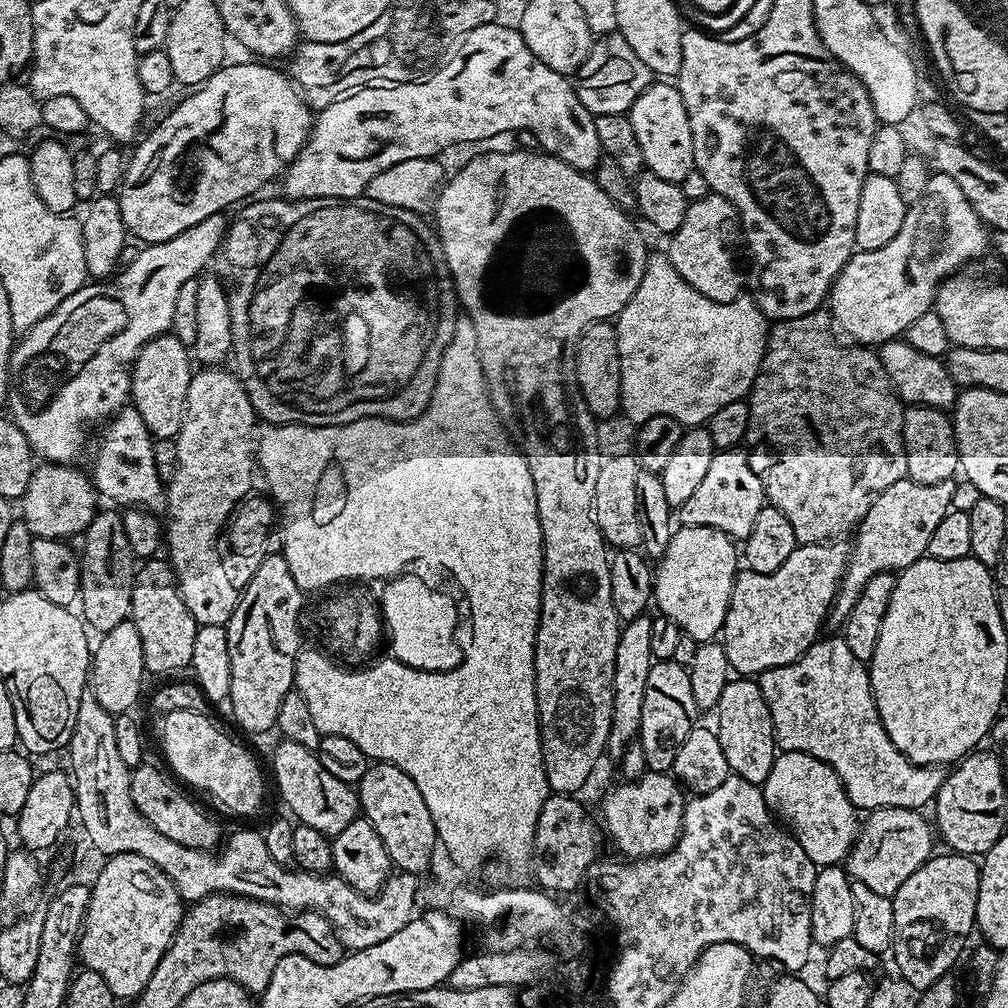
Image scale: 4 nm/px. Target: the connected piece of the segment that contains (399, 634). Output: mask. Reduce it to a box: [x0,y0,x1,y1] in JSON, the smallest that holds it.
[380,558,476,678]

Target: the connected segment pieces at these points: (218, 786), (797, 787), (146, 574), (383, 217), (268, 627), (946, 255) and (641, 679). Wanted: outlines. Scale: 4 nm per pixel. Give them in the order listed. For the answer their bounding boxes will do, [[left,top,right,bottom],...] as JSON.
[[163,710,264,816],[762,752,858,866],[130,558,198,678],[214,198,458,426],[226,554,305,732],[826,171,990,346],[606,614,654,758]]

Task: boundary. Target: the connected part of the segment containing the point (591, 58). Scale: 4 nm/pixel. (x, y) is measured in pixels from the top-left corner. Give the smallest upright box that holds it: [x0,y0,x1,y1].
[574,31,653,117]

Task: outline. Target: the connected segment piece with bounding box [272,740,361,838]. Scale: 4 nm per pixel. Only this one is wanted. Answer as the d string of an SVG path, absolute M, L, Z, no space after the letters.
M292 740L280 742L272 756L272 772L276 775L276 788L285 806L293 812L291 815L299 823L314 826L314 830L326 837L342 834L342 830L361 815L357 789L330 774L313 749Z

